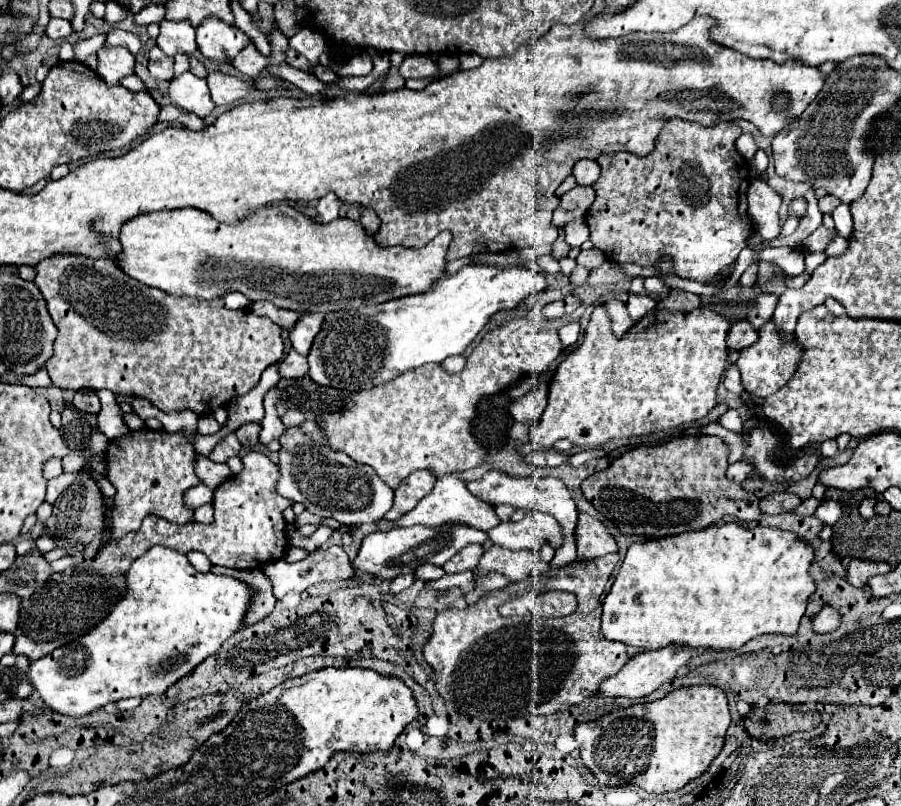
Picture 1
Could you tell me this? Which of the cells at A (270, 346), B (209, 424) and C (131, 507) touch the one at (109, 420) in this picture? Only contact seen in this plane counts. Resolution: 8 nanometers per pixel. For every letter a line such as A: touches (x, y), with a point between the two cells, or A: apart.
A: touches (107, 389)
B: apart
C: touches (120, 436)

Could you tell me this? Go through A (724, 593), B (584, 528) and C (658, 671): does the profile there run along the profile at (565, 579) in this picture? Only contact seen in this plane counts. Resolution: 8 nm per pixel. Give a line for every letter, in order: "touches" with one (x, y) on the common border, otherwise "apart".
A: touches (604, 634)
B: touches (590, 558)
C: touches (610, 676)

